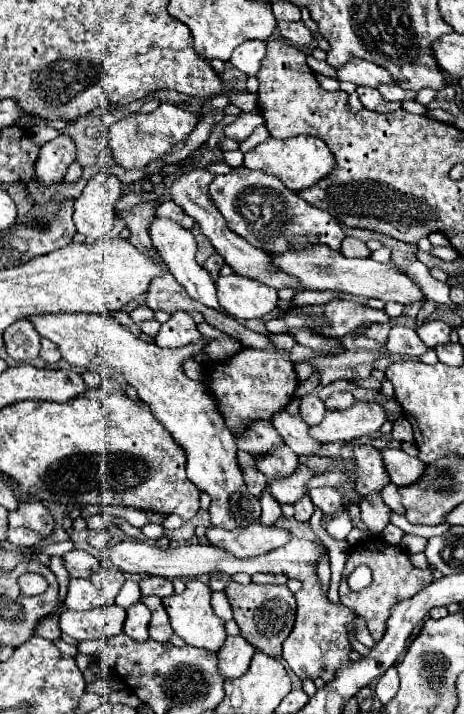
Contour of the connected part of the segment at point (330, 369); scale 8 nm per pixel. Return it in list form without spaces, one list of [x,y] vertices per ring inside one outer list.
[[[346,351],[334,357],[316,357],[310,359],[316,371],[320,371],[320,385],[328,385],[336,379],[366,379],[372,373],[372,363],[378,359],[378,351]]]

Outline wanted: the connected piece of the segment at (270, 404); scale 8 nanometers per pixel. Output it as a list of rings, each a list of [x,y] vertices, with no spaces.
[[[244,347],[228,361],[222,363],[204,363],[204,385],[214,397],[220,415],[224,417],[226,427],[234,437],[244,433],[254,421],[270,419],[274,413],[282,411],[298,387],[298,377],[294,363],[290,361],[290,351],[280,349],[250,349]]]

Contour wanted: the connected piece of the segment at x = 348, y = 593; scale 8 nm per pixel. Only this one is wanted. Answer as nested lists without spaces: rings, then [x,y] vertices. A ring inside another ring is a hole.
[[[374,535],[374,537],[370,537],[370,541],[360,543],[358,547],[354,547],[350,551],[346,567],[342,571],[342,581],[340,581],[340,603],[354,609],[358,615],[362,615],[366,619],[368,631],[374,637],[374,641],[380,641],[382,633],[386,631],[386,621],[390,617],[392,605],[396,605],[402,599],[414,597],[418,591],[428,587],[432,581],[434,581],[434,577],[432,577],[430,567],[428,569],[414,567],[410,563],[410,555],[402,547],[390,545],[380,535]],[[358,565],[368,565],[372,569],[372,583],[362,591],[352,591],[346,581],[348,581],[350,571],[354,571]]]

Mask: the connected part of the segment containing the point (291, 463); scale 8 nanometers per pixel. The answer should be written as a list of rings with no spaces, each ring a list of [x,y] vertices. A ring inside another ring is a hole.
[[[282,445],[282,453],[274,451],[274,453],[268,453],[268,457],[256,457],[256,463],[258,463],[258,469],[268,477],[268,481],[278,481],[288,477],[300,465],[296,453],[292,453],[288,445]]]

